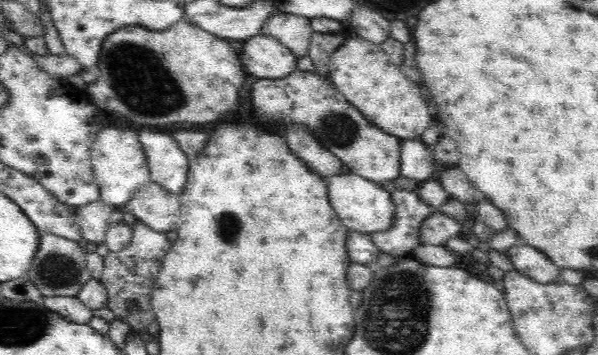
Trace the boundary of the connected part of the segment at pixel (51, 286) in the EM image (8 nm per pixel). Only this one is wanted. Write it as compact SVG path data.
M52 233L41 234L28 278L38 286L44 297L52 295L77 296L82 286L92 278L90 271L86 268L86 253L78 241Z

